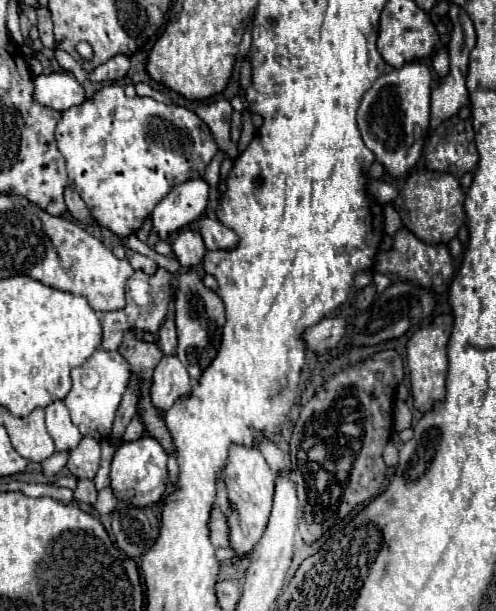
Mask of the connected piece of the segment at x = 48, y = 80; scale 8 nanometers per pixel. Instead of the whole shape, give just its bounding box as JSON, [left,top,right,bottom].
[33,73,85,111]

